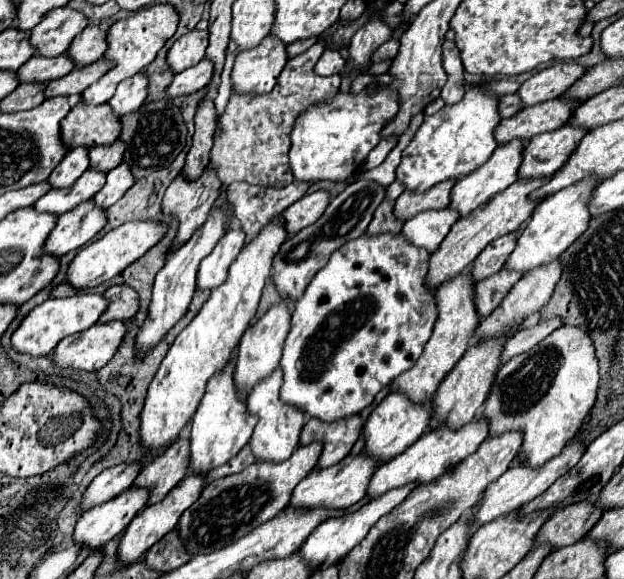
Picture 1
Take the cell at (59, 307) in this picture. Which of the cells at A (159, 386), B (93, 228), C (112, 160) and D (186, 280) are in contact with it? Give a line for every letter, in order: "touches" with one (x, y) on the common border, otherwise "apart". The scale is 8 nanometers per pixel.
A: apart
B: apart
C: apart
D: apart

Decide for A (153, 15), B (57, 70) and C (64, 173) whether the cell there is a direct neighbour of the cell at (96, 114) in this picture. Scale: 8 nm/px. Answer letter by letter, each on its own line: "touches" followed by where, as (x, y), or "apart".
A: touches (91, 104)
B: apart
C: touches (78, 147)

